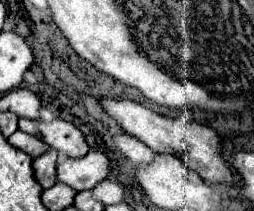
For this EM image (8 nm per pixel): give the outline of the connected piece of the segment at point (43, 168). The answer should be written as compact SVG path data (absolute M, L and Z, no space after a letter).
M49 149L47 153L33 159L33 173L35 173L37 183L43 189L55 185L55 181L57 181L57 177L55 177L55 161L57 161L57 151L55 149Z

